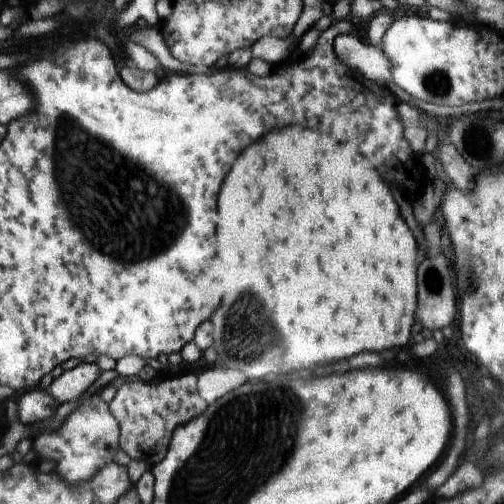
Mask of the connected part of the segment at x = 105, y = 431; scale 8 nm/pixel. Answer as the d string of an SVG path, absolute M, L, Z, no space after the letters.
M101 395L88 396L53 431L38 433L32 440L40 458L52 460L56 474L68 484L90 480L102 468L112 462L114 453L120 449L120 424L110 409L110 404Z

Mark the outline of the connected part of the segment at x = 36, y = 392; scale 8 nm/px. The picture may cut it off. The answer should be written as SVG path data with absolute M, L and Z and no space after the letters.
M32 389L22 395L17 403L18 422L24 425L34 424L56 413L59 404L42 389Z

